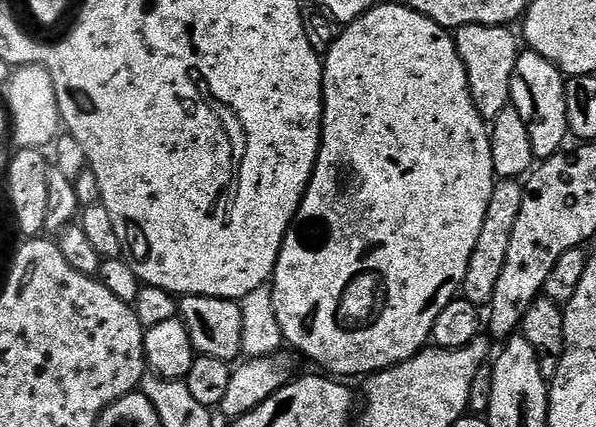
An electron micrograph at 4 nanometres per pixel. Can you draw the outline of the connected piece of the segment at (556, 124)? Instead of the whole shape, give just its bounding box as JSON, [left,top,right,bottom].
[510,50,570,160]

